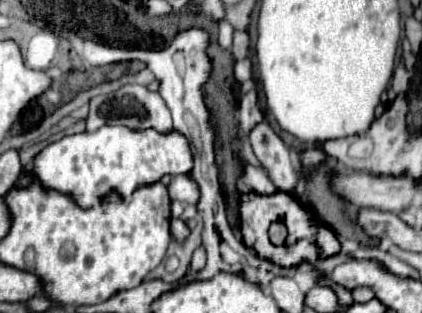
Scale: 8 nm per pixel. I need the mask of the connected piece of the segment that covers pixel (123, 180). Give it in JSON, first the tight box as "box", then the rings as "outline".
{"box":[28,126,192,208],"outline":[[[102,126],[96,132],[64,136],[46,146],[32,162],[28,172],[38,178],[44,188],[54,188],[72,194],[82,208],[96,204],[96,198],[106,196],[112,188],[130,200],[140,184],[152,184],[164,174],[186,174],[192,168],[192,152],[182,136],[158,134],[156,130],[134,132],[126,126]]]}

